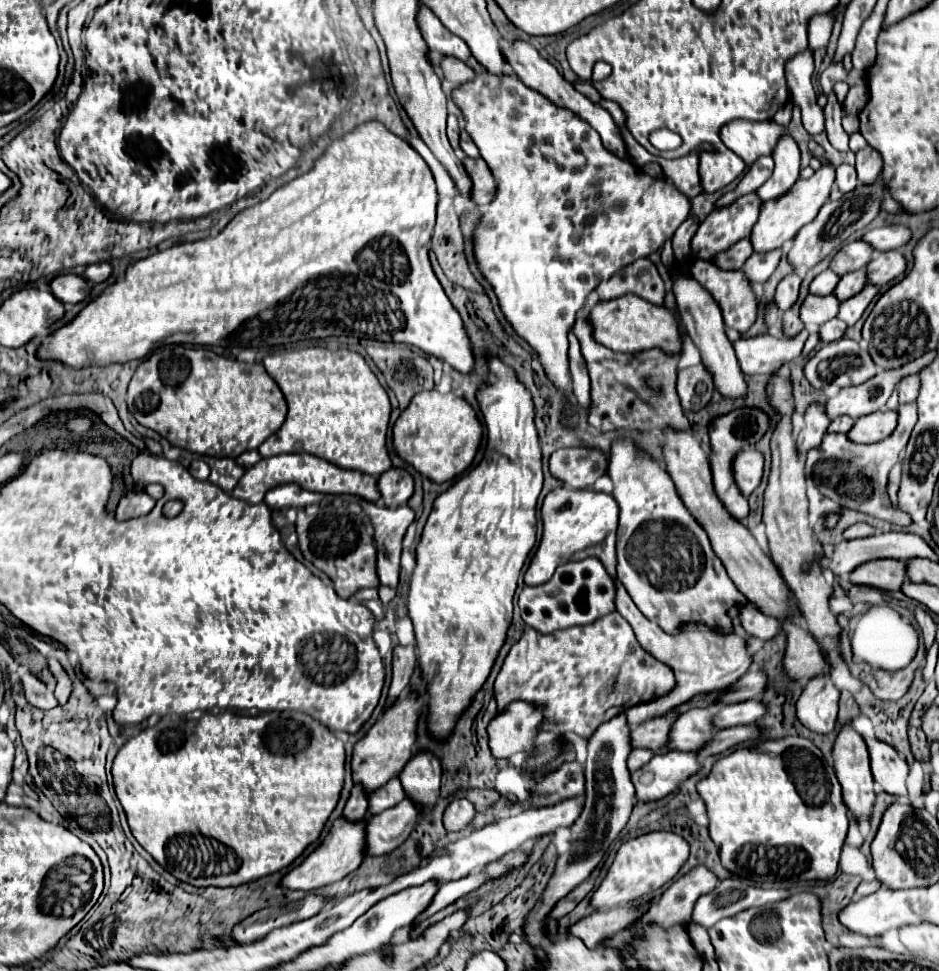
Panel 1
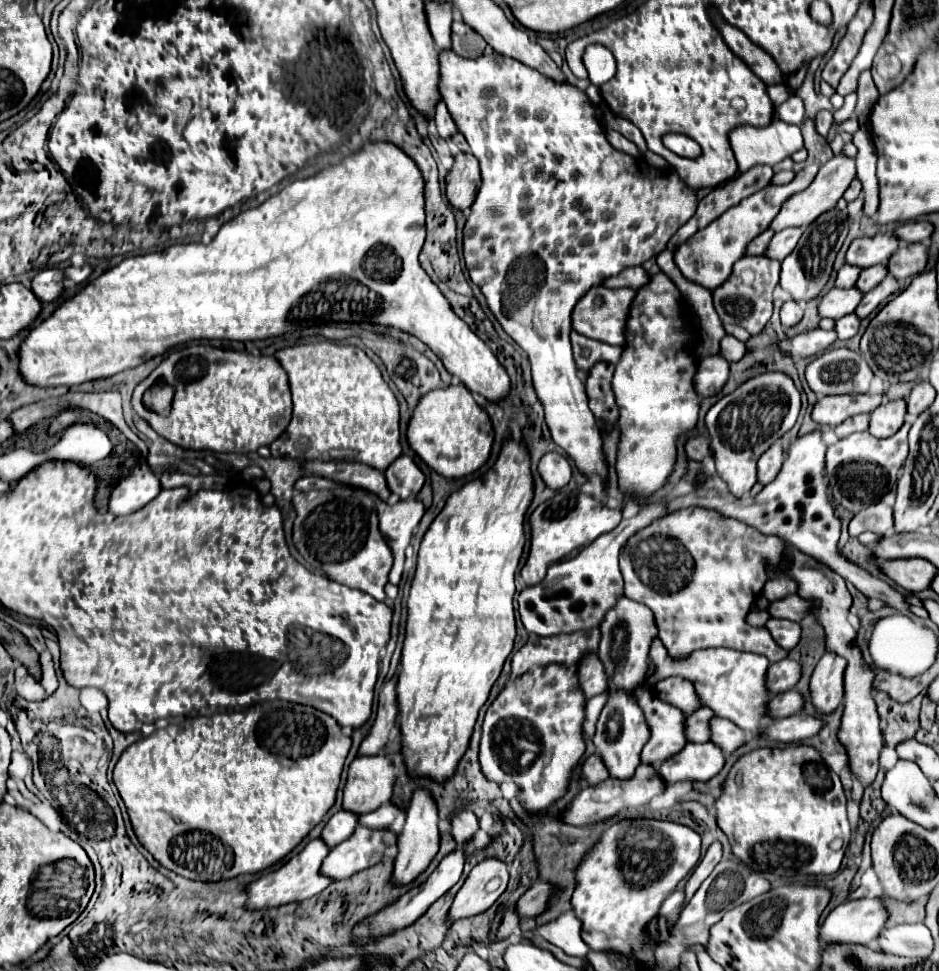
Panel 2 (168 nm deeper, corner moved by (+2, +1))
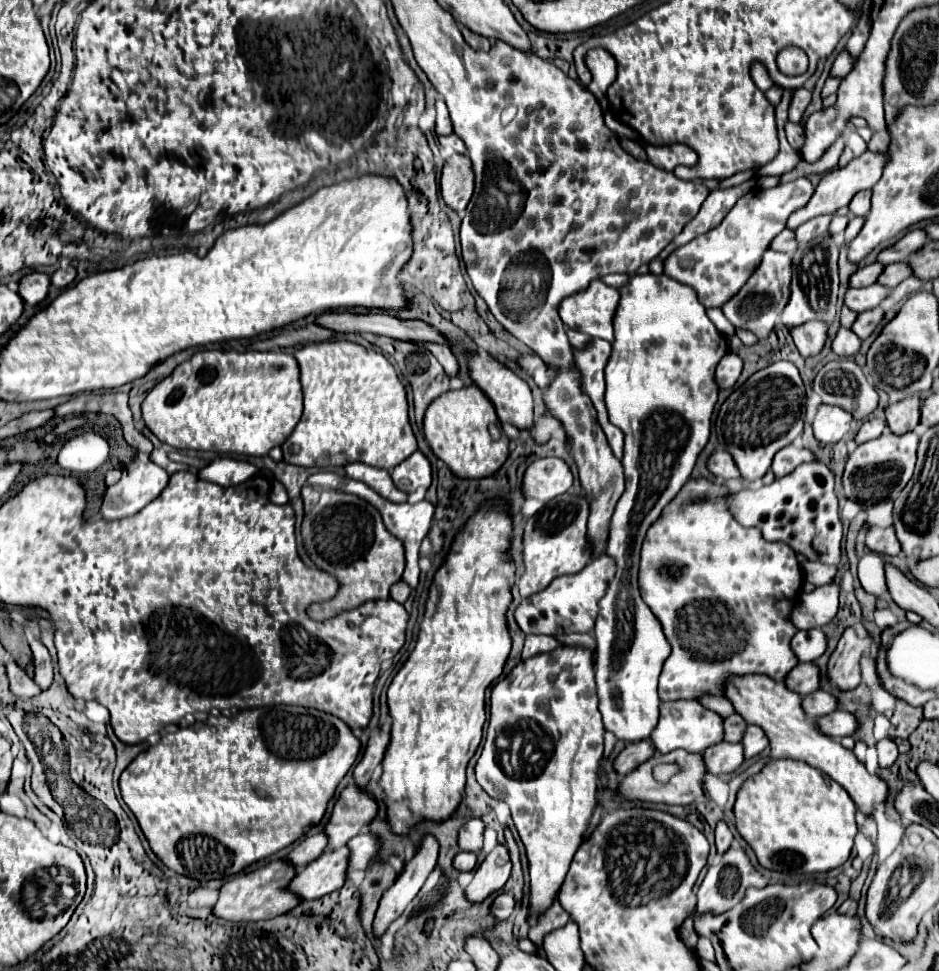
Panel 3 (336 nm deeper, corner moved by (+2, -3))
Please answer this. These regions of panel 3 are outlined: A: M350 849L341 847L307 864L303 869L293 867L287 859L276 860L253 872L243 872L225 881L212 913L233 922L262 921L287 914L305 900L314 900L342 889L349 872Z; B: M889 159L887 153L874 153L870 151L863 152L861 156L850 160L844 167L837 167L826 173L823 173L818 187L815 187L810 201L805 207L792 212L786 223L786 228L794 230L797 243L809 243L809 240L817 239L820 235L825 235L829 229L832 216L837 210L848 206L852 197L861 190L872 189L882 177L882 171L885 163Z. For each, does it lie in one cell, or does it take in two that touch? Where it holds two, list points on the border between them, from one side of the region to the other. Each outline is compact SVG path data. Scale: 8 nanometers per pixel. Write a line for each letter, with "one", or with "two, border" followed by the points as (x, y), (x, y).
A: two, border (299, 869), (287, 887), (303, 900)
B: two, border (831, 216), (823, 214), (811, 217), (794, 230)

